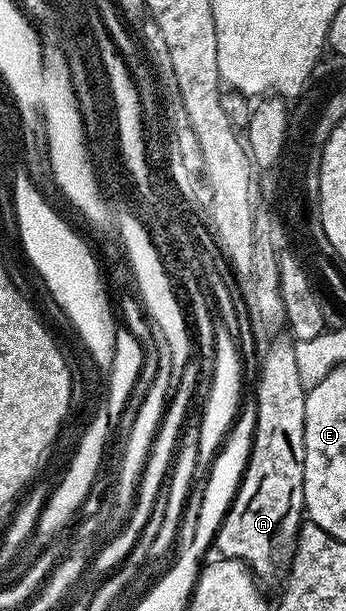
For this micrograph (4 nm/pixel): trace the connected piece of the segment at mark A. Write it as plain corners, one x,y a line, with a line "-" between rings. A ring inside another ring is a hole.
273,341
267,344
264,364
260,367
260,384
256,387
254,402
257,407
255,439
244,477
232,499
232,506
224,514
224,524
216,532
214,547
223,558
245,563
257,580
281,578
286,564
292,558
292,548
304,514
304,397
306,388
298,377
294,357
296,343

